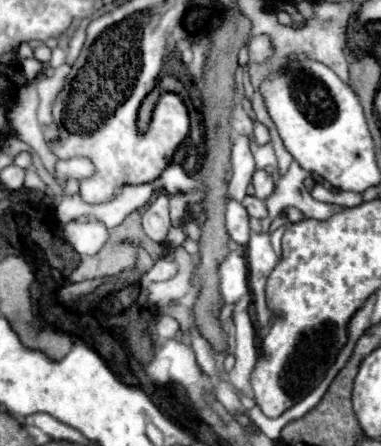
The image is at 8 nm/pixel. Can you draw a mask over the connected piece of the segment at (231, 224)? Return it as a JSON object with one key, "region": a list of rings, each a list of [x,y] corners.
{"region":[[[228,202],[228,210],[226,210],[226,228],[230,238],[240,244],[246,246],[250,240],[250,226],[248,226],[248,212],[240,202]]]}

